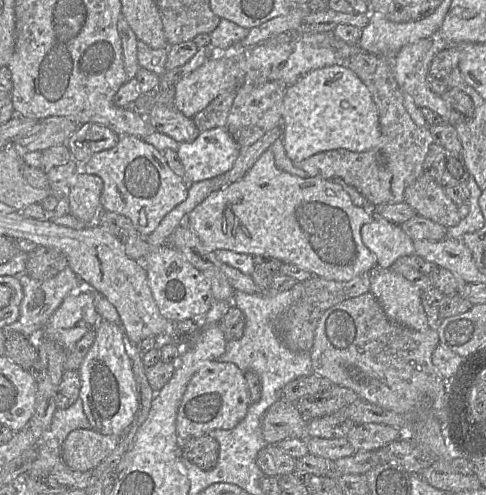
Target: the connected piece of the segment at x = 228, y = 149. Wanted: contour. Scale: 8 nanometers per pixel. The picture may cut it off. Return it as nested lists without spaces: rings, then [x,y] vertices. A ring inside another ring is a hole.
[[[225,127],[200,132],[191,143],[179,143],[179,159],[188,183],[223,175],[237,160],[240,147]]]

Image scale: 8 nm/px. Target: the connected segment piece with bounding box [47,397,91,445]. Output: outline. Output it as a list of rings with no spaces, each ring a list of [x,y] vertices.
[[[79,397],[69,408],[57,409],[54,412],[47,436],[53,436],[62,445],[70,432],[80,428],[91,429],[91,425]]]

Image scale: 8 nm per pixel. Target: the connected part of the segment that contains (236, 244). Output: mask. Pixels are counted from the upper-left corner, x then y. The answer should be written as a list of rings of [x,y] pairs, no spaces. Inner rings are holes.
[[[269,148],[239,180],[212,192],[186,217],[183,224],[194,231],[209,250],[231,250],[253,257],[275,258],[308,271],[312,277],[350,281],[377,266],[376,256],[364,245],[361,227],[373,220],[371,208],[354,205],[343,187],[322,177],[300,177],[280,170]]]

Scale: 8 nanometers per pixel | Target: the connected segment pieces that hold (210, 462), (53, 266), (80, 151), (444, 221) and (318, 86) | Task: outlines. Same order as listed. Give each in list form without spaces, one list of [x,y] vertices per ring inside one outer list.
[[[209,435],[180,440],[180,455],[200,469],[210,471],[218,462],[219,443]]]
[[[37,246],[27,254],[26,272],[36,280],[47,280],[68,266],[66,255],[56,248]]]
[[[97,123],[80,124],[65,143],[72,158],[80,165],[94,154],[116,146],[120,136],[106,126]]]
[[[423,173],[404,191],[404,202],[411,206],[417,215],[430,219],[446,228],[458,225],[461,218],[458,206],[446,195],[444,188]]]
[[[345,63],[315,69],[301,77],[295,84],[287,86],[282,103],[281,139],[287,156],[293,162],[334,149],[368,151],[379,143],[379,138],[379,116],[372,95],[367,86]]]

